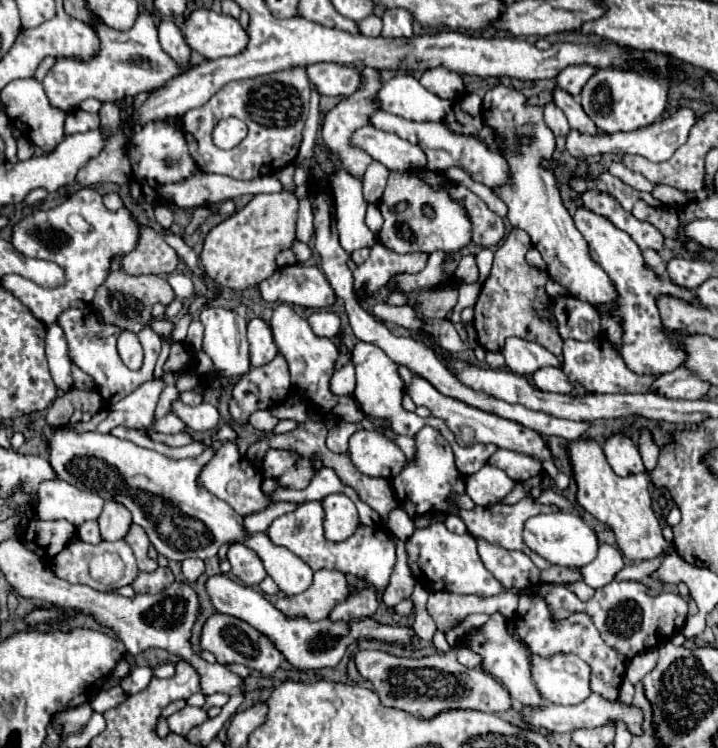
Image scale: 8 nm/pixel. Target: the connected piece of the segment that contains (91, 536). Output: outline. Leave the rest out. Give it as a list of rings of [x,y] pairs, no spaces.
[[[96,520],[86,522],[78,528],[78,538],[88,542],[88,544],[100,544],[102,542],[102,534],[100,534],[100,526]]]

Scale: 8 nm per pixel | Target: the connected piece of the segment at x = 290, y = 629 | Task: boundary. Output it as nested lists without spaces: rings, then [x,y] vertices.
[[[214,576],[206,582],[206,590],[212,598],[212,604],[218,612],[240,618],[254,626],[258,632],[262,632],[274,648],[278,648],[284,658],[300,670],[320,670],[320,668],[334,668],[344,658],[350,644],[356,644],[358,640],[374,640],[380,644],[396,644],[404,650],[416,650],[412,640],[418,638],[412,624],[382,624],[374,620],[372,616],[360,616],[356,620],[332,620],[330,616],[322,620],[310,620],[306,616],[286,616],[282,614],[270,600],[262,596],[262,592],[256,592],[254,588],[248,588],[244,584],[232,582],[228,576]]]

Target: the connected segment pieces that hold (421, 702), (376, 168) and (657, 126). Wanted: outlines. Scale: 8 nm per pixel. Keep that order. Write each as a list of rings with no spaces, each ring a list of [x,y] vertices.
[[[360,650],[356,654],[356,668],[364,680],[370,680],[374,692],[386,708],[398,708],[418,716],[420,720],[432,720],[438,712],[450,708],[466,708],[480,712],[506,712],[512,708],[510,692],[494,676],[482,668],[466,668],[456,660],[456,652],[434,654],[426,658],[400,658],[382,650]]]
[[[372,162],[364,174],[364,200],[368,204],[378,204],[382,200],[382,192],[386,188],[386,176],[390,170],[378,162]]]
[[[678,106],[678,110],[672,114],[672,116],[666,116],[646,128],[638,128],[634,132],[616,132],[616,134],[594,134],[594,136],[588,136],[588,134],[580,134],[578,130],[570,130],[570,134],[566,136],[566,150],[576,156],[576,158],[582,158],[582,156],[598,156],[600,154],[606,154],[606,152],[612,152],[612,154],[640,154],[652,162],[664,162],[668,160],[686,140],[688,140],[688,132],[690,128],[694,126],[696,122],[696,114],[692,108],[688,106]]]

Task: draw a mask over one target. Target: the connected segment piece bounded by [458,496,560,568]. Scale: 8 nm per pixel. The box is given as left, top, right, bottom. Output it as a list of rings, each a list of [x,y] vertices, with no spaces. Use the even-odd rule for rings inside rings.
[[[530,496],[522,498],[518,504],[514,506],[502,506],[502,504],[494,504],[494,506],[476,506],[474,510],[460,510],[460,518],[464,520],[464,524],[468,526],[468,532],[476,538],[486,538],[490,544],[498,544],[506,550],[520,550],[524,554],[528,554],[528,558],[538,566],[538,568],[548,568],[550,562],[546,562],[544,558],[540,558],[538,554],[530,554],[530,548],[524,544],[522,540],[522,528],[524,528],[524,522],[532,516],[538,516],[538,514],[548,514],[548,512],[558,512],[560,508],[558,506],[542,506],[542,504],[536,504]]]

